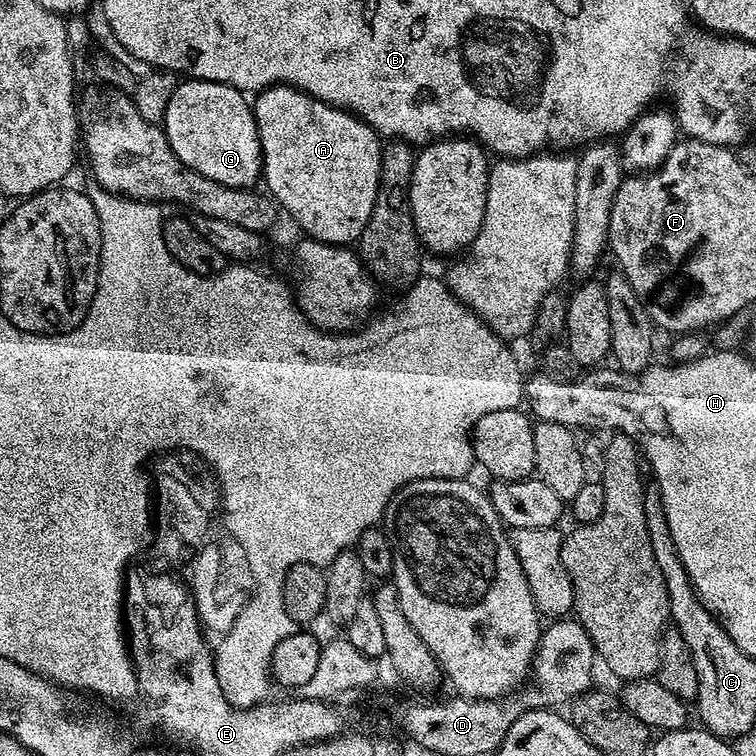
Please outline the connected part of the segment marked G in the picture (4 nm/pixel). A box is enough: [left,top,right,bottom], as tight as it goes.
[162,78,264,188]

